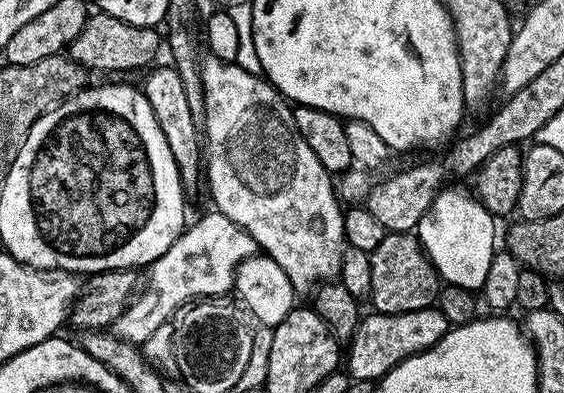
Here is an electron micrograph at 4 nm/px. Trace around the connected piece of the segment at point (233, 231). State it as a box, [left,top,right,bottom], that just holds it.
[110,211,257,347]

